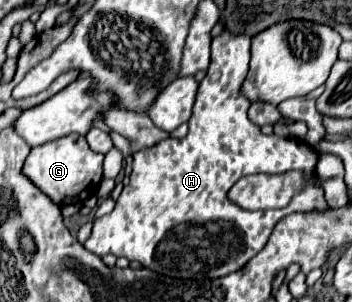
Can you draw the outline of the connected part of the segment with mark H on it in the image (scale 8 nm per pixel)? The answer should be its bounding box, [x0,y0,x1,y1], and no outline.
[83,32,327,280]

